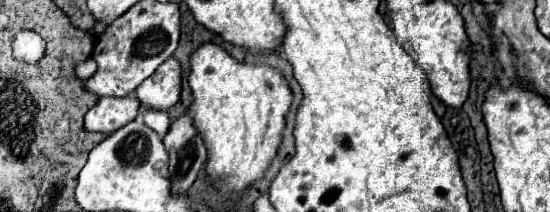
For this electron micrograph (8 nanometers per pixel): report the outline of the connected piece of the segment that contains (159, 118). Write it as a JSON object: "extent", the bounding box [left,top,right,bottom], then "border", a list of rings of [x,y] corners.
{"extent":[144,112,170,136],"border":[[[146,112],[144,114],[144,122],[154,130],[154,132],[158,132],[160,136],[164,136],[166,132],[168,132],[168,128],[170,128],[170,120],[168,120],[168,114],[166,112]]]}

